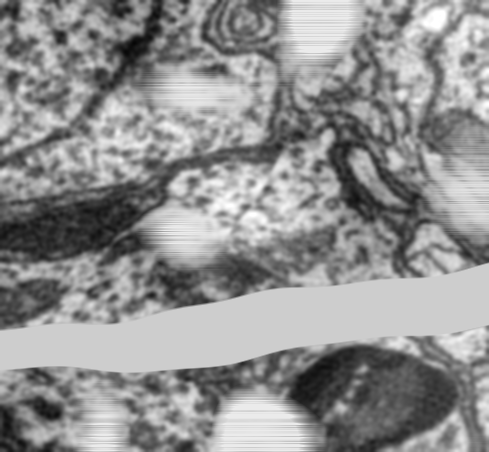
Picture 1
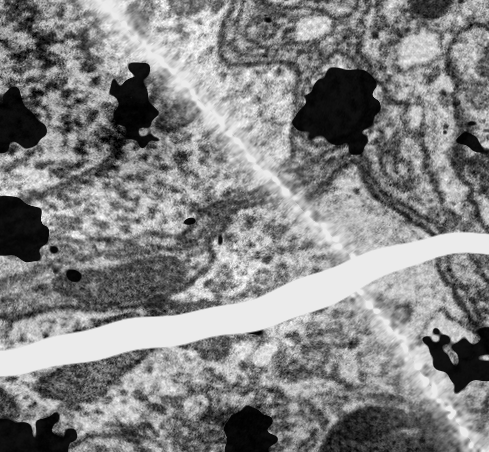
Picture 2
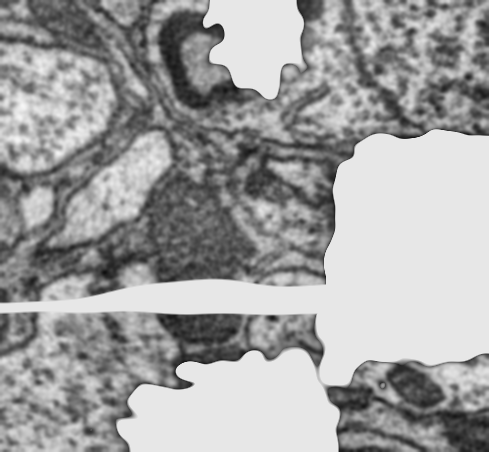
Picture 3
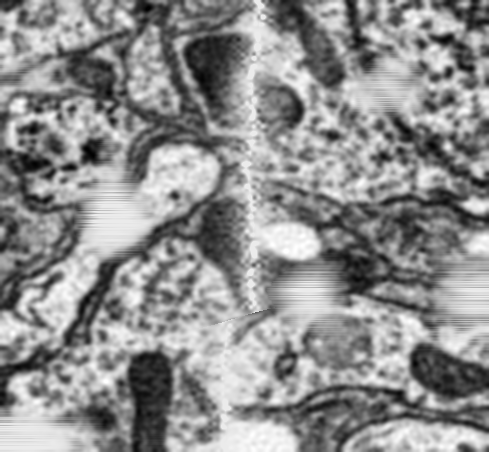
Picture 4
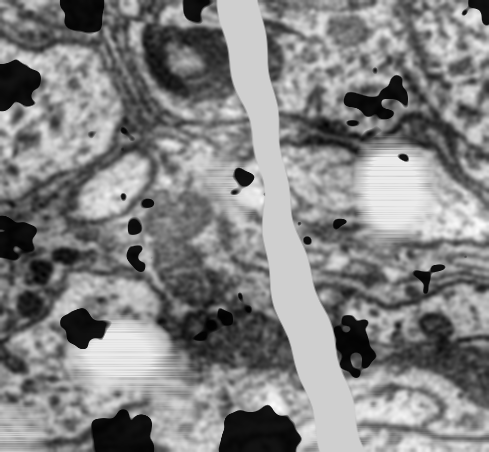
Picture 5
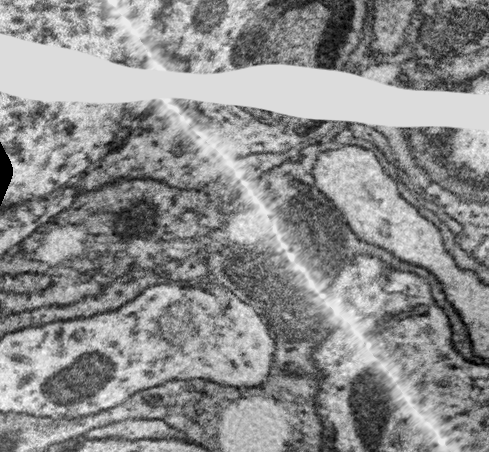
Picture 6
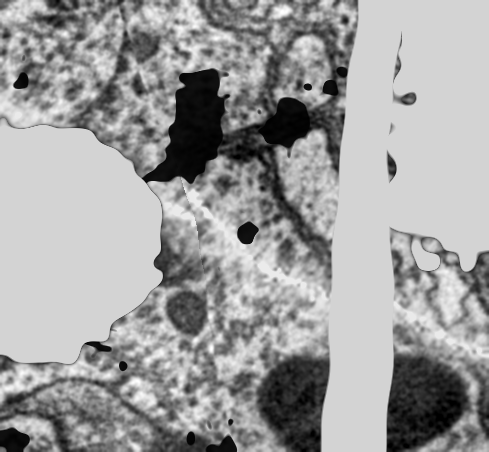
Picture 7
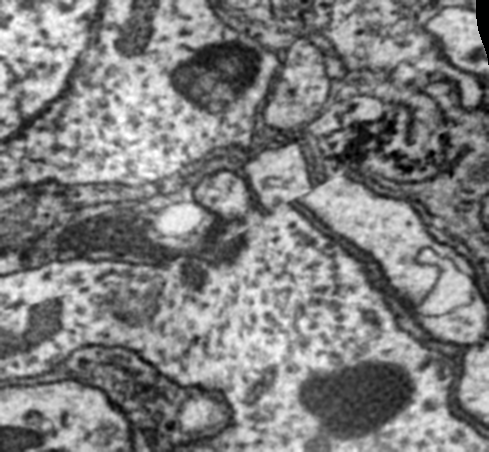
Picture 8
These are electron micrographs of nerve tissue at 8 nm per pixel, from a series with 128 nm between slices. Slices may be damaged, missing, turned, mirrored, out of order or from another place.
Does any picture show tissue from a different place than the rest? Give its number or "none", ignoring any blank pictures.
none

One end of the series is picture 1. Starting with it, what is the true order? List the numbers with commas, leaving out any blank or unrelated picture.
1, 2, 7, 8, 4, 6, 3, 5

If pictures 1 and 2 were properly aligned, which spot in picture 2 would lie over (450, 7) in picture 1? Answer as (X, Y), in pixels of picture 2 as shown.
(435, 32)

